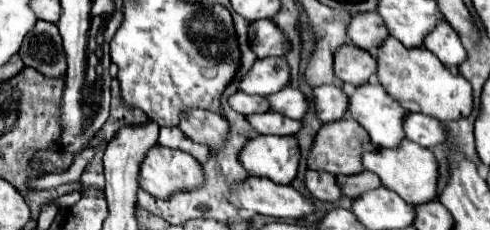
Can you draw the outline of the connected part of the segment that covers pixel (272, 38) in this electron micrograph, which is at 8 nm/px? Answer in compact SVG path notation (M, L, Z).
M261 19L251 23L249 33L255 33L255 41L253 41L253 51L257 53L259 59L269 57L269 55L277 55L283 57L289 49L291 43L285 37L285 33L279 29L277 23L273 23L271 19Z

